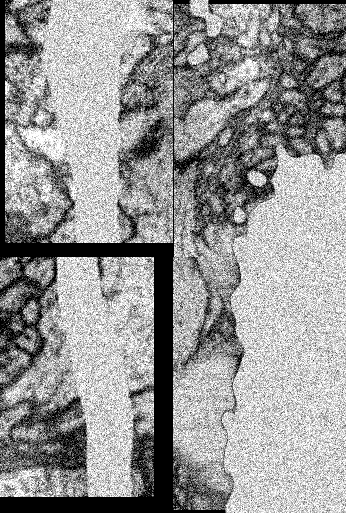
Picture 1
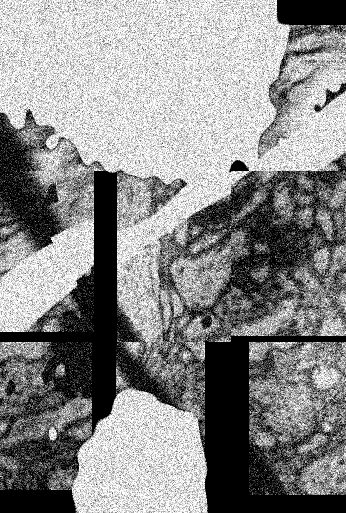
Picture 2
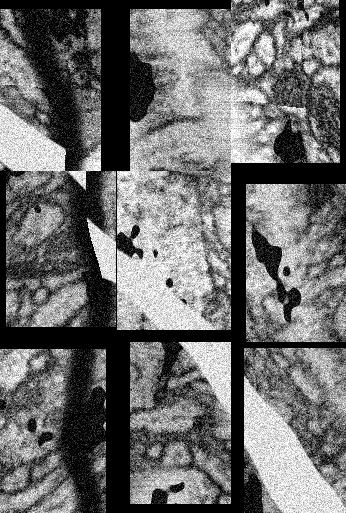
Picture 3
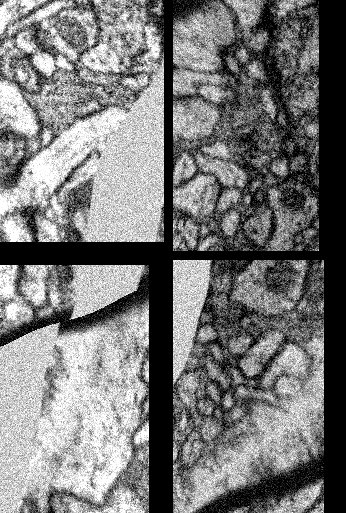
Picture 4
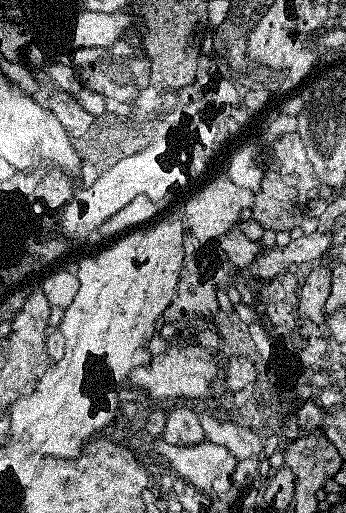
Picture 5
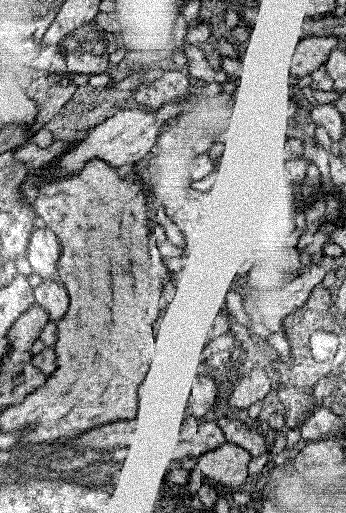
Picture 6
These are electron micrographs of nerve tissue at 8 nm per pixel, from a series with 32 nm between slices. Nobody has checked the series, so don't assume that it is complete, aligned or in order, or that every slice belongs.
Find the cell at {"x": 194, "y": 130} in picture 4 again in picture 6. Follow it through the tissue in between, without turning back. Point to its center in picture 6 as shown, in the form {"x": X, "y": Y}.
{"x": 200, "y": 395}

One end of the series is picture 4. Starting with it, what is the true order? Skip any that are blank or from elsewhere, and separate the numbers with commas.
4, 5, 3, 6, 1, 2

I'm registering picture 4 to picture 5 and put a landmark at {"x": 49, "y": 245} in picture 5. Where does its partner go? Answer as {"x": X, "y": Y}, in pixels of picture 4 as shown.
{"x": 12, "y": 217}

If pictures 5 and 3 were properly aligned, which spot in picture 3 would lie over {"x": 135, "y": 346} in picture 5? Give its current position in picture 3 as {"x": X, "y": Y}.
{"x": 137, "y": 393}

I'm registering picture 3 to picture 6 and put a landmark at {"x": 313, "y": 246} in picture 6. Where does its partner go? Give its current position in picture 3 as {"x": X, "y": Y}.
{"x": 313, "y": 257}

